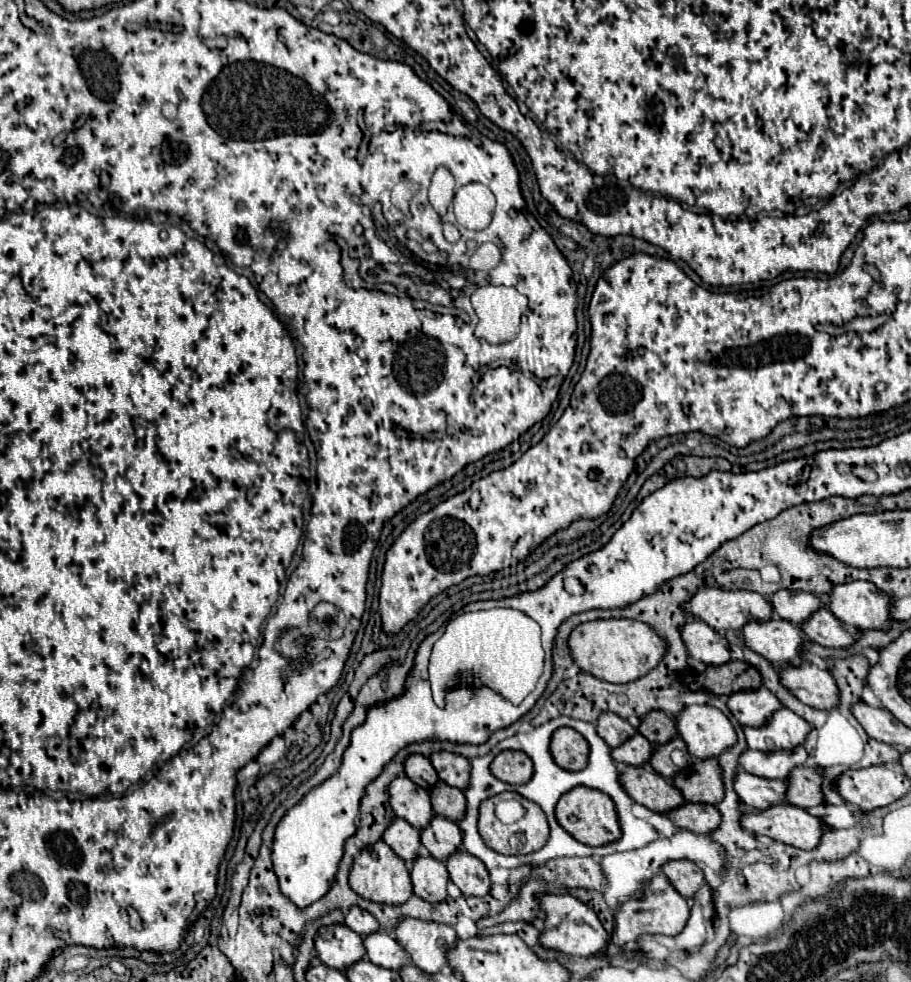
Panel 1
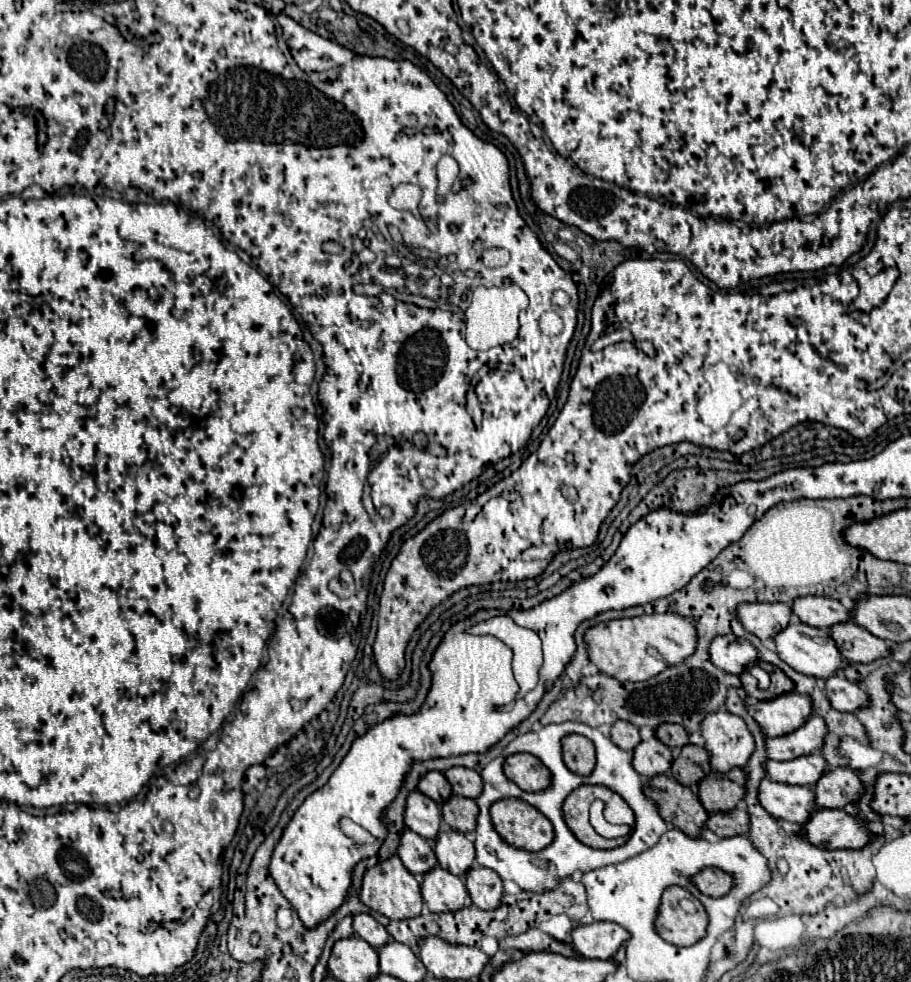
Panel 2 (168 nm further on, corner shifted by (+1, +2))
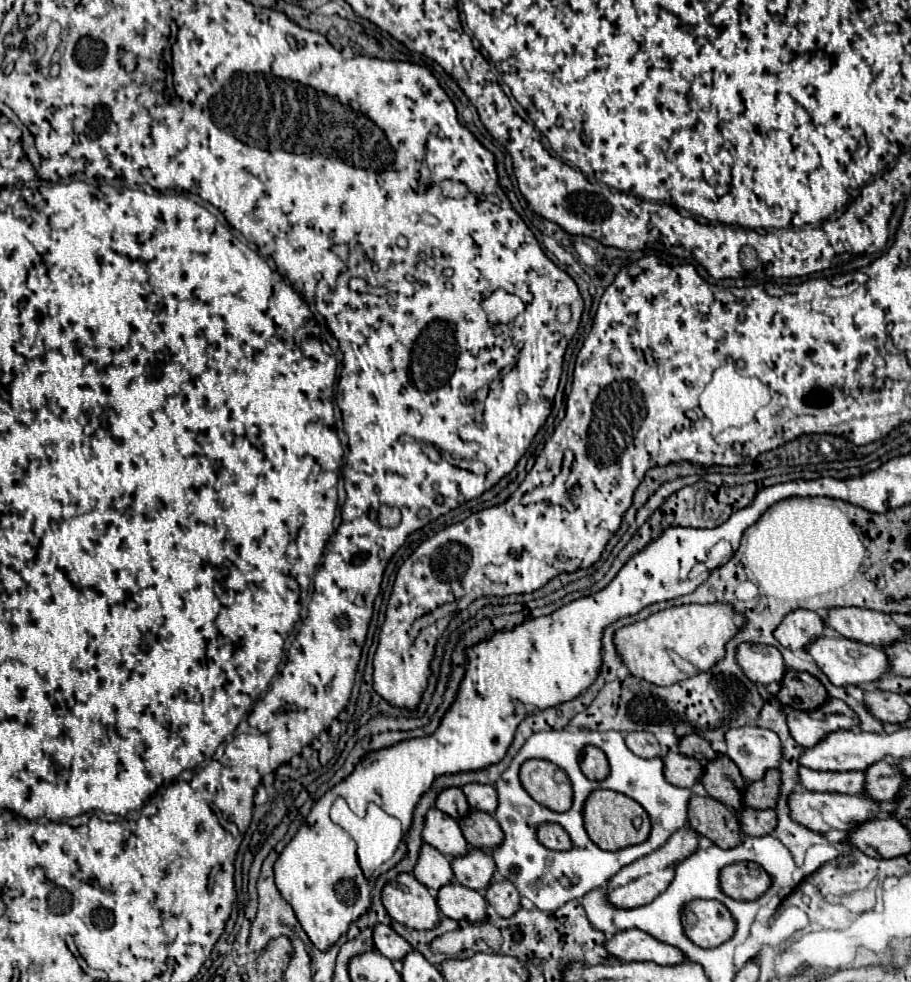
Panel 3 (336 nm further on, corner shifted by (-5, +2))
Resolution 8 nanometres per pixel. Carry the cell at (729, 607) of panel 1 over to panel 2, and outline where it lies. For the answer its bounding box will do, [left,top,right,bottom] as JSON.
[738,603,792,641]

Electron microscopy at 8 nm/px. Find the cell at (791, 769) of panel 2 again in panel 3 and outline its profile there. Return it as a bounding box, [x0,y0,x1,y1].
[798,767,864,795]

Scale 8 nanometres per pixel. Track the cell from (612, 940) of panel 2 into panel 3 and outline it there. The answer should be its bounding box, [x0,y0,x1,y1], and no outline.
[604,929,684,965]

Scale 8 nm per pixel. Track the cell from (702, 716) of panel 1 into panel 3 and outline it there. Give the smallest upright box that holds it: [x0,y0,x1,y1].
[726,727,782,781]

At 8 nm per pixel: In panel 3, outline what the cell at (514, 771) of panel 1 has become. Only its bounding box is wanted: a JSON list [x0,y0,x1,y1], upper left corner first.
[520,759,572,811]

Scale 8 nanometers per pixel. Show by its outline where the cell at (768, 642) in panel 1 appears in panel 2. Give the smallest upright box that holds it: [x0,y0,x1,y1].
[774,621,846,679]

